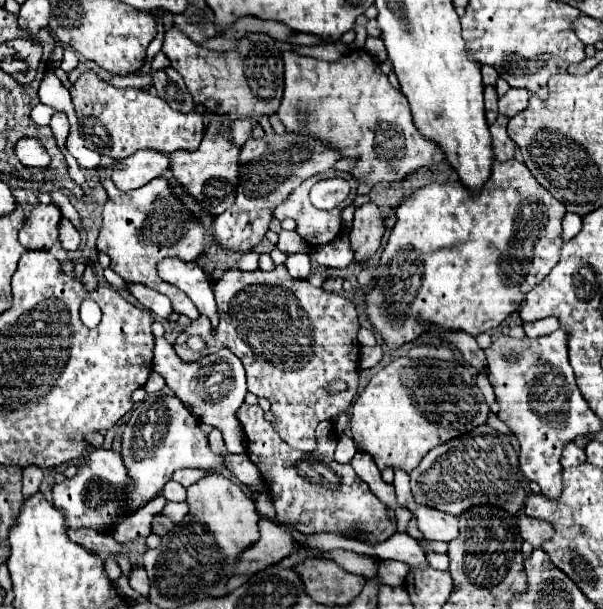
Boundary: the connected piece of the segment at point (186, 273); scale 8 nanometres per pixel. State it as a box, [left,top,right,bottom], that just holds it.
[158,257,218,325]

